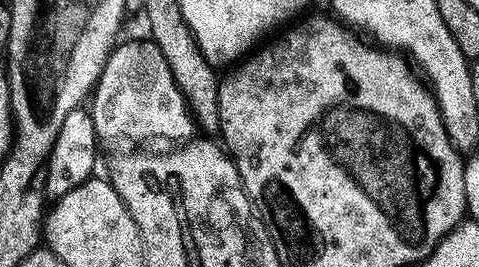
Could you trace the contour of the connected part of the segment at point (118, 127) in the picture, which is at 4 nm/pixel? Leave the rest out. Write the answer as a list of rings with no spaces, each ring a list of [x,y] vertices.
[[[149,38],[143,40],[123,39],[110,52],[108,62],[100,74],[97,85],[92,93],[94,108],[94,132],[99,141],[106,140],[178,140],[174,142],[186,142],[195,135],[196,125],[194,117],[190,114],[190,107],[186,105],[184,94],[176,86],[172,78],[172,70],[160,54],[160,50],[154,41]]]

